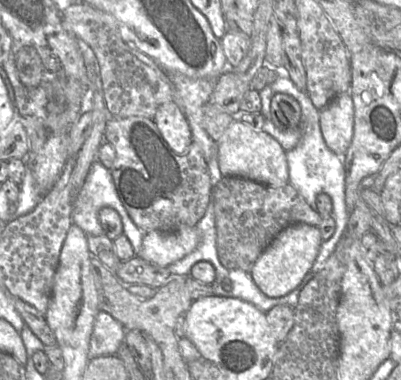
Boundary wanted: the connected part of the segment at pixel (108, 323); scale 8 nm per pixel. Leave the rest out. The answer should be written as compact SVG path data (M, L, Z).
M99 311L93 325L89 345L89 360L108 355L116 355L125 343L126 329L110 314Z

